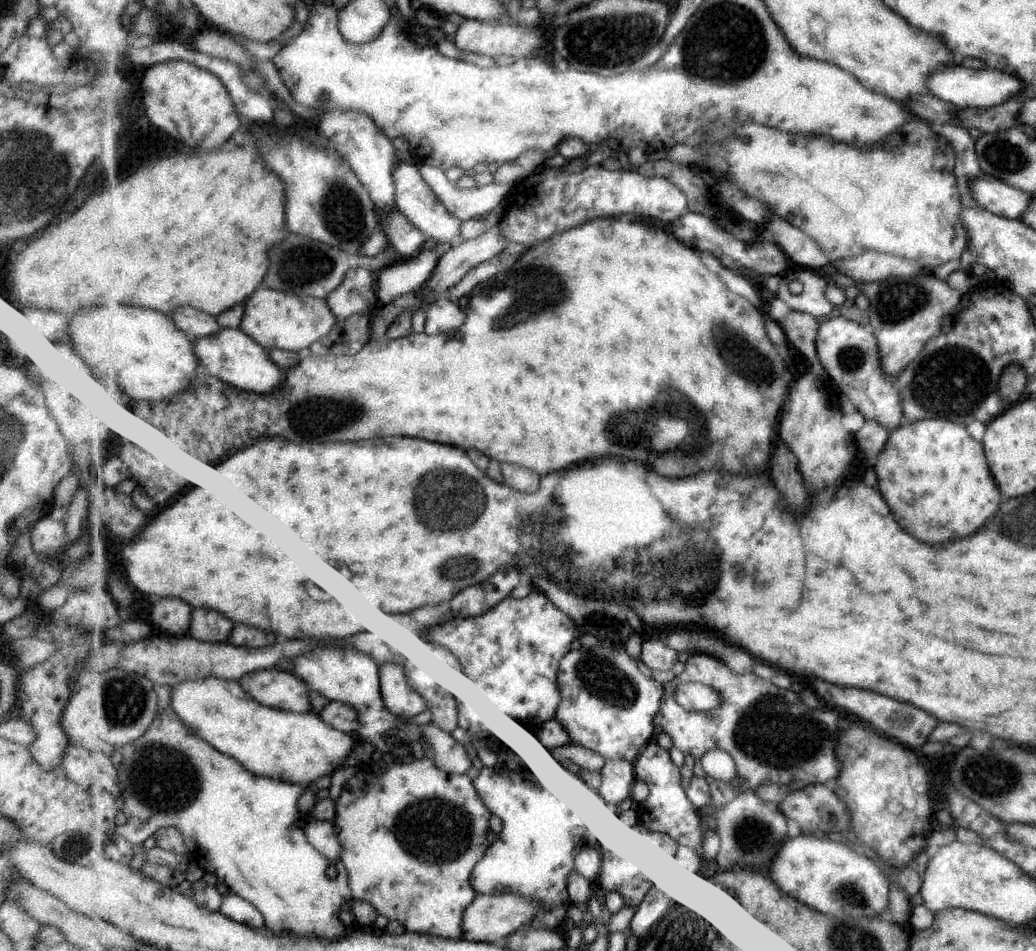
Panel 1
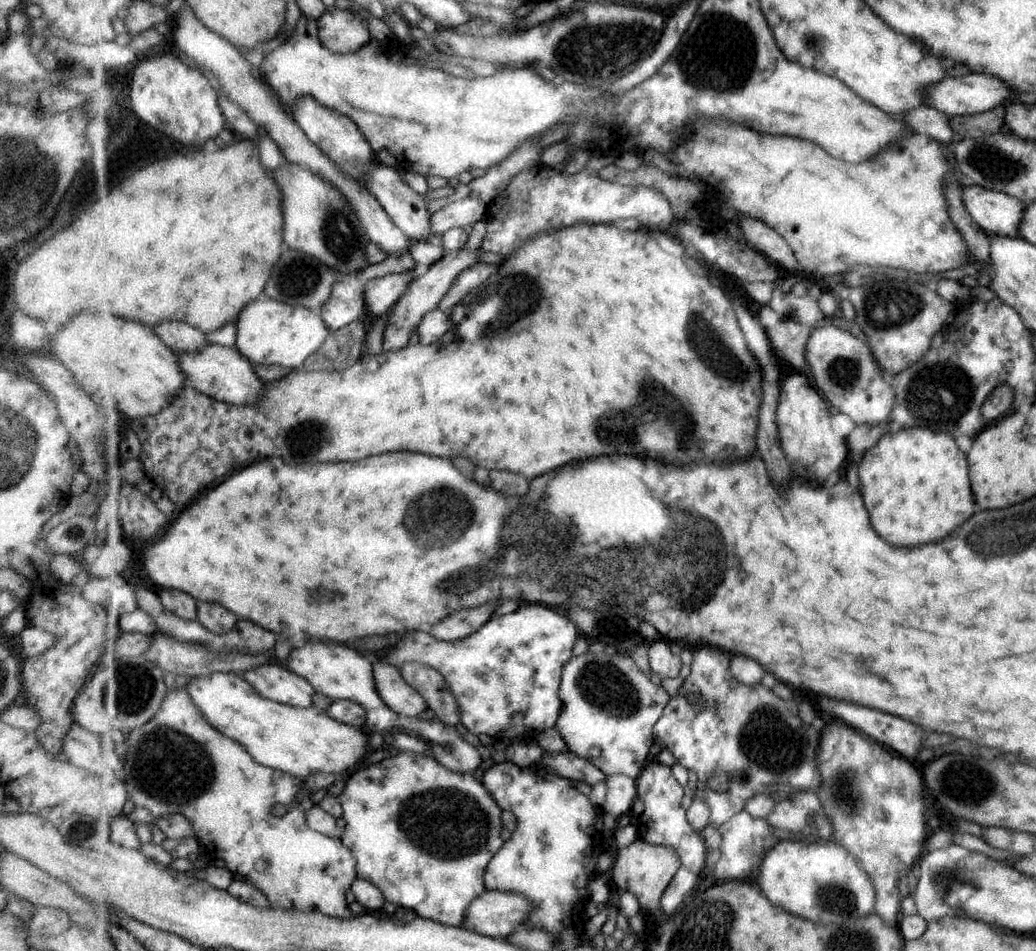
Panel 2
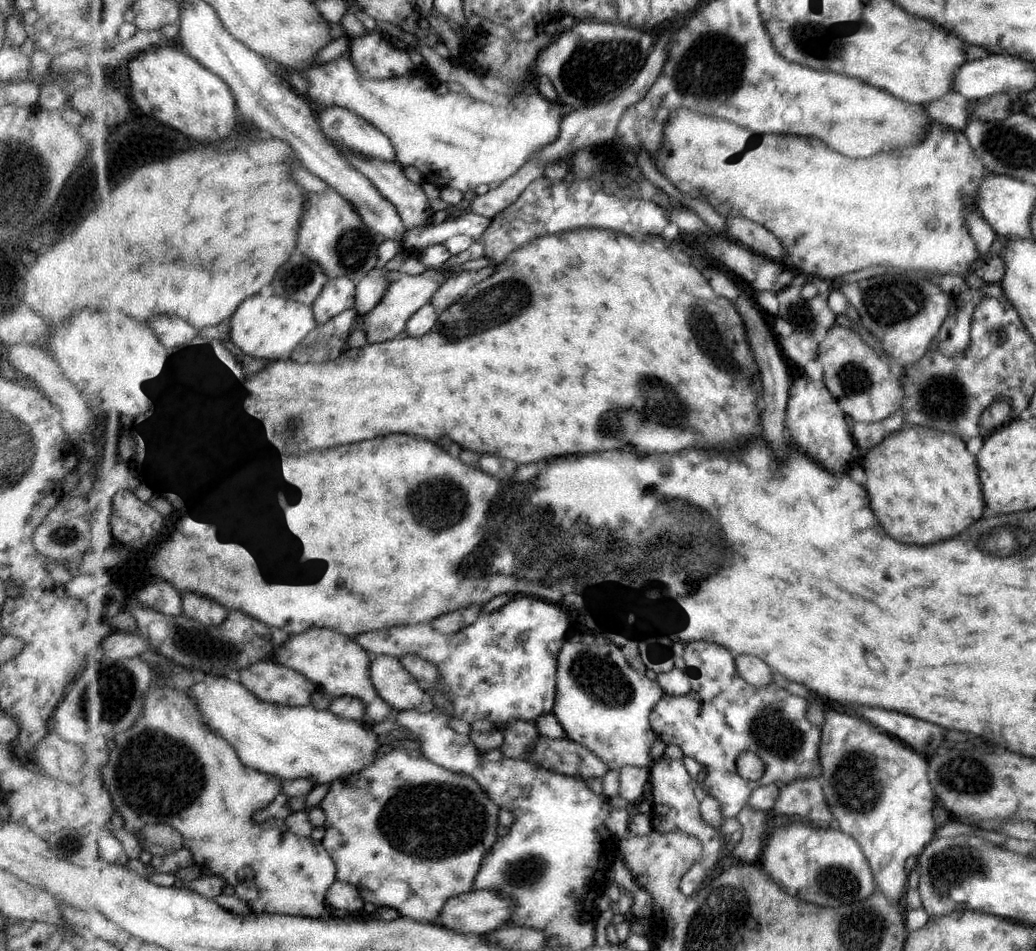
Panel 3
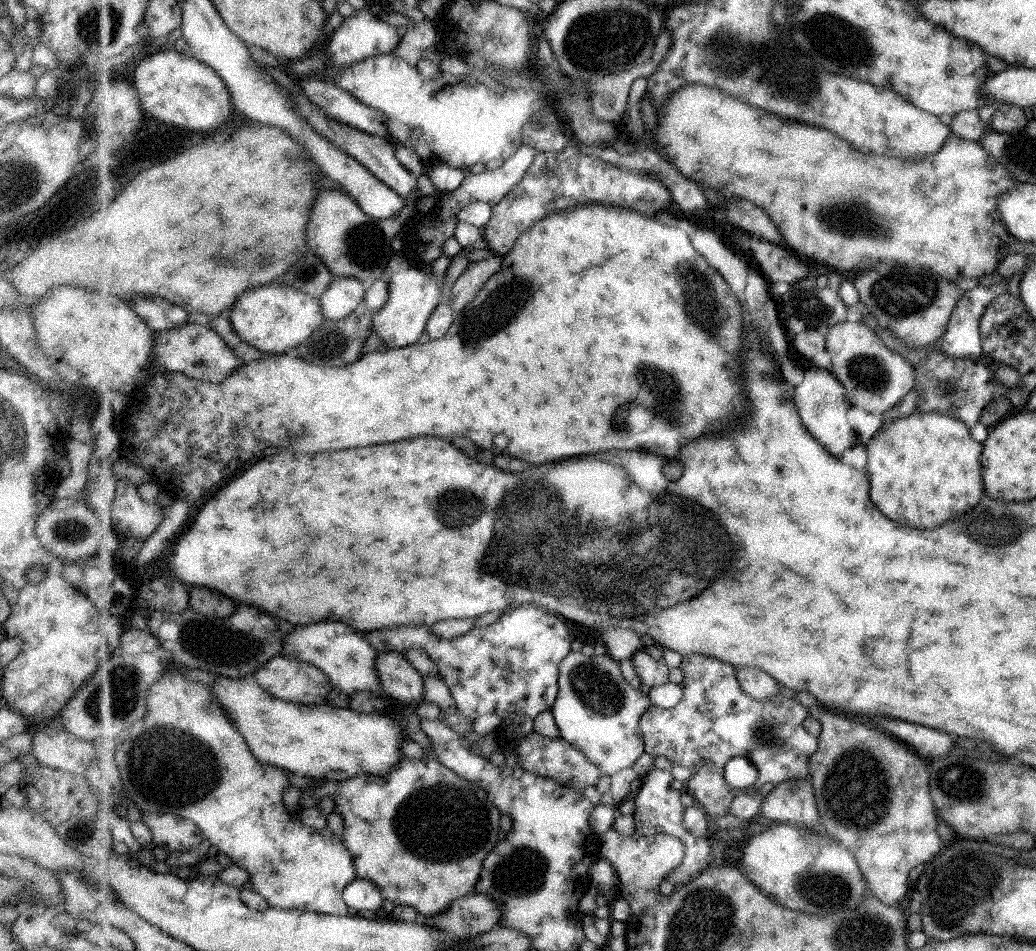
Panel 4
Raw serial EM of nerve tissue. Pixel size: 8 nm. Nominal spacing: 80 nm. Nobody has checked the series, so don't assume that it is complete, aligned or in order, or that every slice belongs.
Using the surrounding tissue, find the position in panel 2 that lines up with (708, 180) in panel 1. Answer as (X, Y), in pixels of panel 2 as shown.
(697, 189)

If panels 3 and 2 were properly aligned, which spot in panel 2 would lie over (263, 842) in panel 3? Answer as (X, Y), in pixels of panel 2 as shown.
(280, 834)

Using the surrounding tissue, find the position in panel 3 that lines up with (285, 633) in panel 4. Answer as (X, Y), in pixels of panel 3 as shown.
(274, 638)

